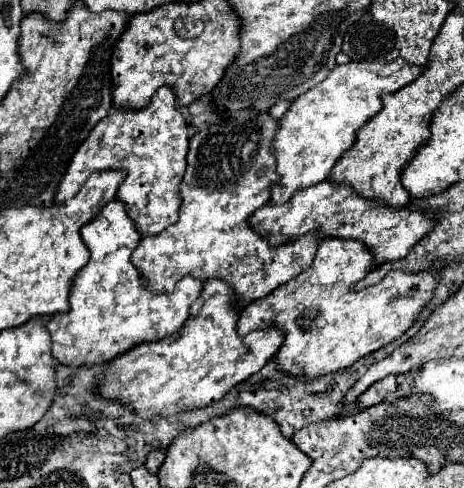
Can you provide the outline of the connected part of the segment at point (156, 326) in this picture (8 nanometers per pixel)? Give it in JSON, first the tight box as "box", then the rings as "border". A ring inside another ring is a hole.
{"box":[47,200,203,364],"border":[[[121,200],[109,202],[99,220],[91,220],[81,228],[81,238],[91,252],[89,262],[81,268],[71,288],[71,308],[51,316],[47,328],[51,332],[51,352],[63,364],[95,364],[111,360],[139,342],[165,338],[185,324],[191,304],[203,290],[203,280],[185,276],[175,284],[173,292],[153,292],[141,272],[131,264],[131,254],[141,236],[127,216]],[[103,218],[109,226],[103,226]]]}

